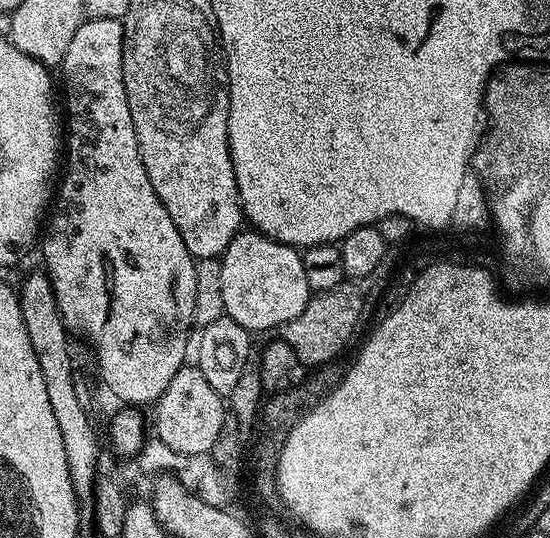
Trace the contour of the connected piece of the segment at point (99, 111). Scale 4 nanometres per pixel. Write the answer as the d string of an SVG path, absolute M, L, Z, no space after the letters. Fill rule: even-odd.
M97 17L86 18L85 22L79 25L79 29L75 29L75 37L71 37L71 45L67 45L67 57L63 57L63 61L59 64L59 72L61 71L61 79L59 75L59 83L65 86L65 115L69 118L69 135L67 131L67 142L63 147L63 174L59 179L59 186L55 191L55 202L51 207L51 214L47 219L47 226L44 228L43 234L39 239L39 251L41 247L41 259L43 270L49 276L53 292L55 293L55 301L59 305L59 313L63 317L66 328L74 336L82 335L87 342L93 346L93 355L97 358L97 371L101 374L101 379L105 382L104 390L112 395L114 400L122 401L122 404L132 405L134 408L144 408L144 403L149 405L156 404L160 399L161 394L167 389L167 385L171 385L171 377L175 377L175 373L179 373L181 367L186 366L187 359L185 359L185 350L190 350L191 335L189 339L189 330L193 327L193 310L197 307L197 267L193 254L189 251L187 245L183 245L183 237L179 237L179 229L175 229L175 221L171 221L171 213L167 213L167 209L163 209L163 201L159 201L159 193L155 193L155 185L151 185L151 177L147 177L147 169L143 165L143 157L139 153L139 141L135 137L135 124L131 122L131 105L127 105L127 89L123 89L123 29L125 28L124 22L121 19L112 19L111 17Z

